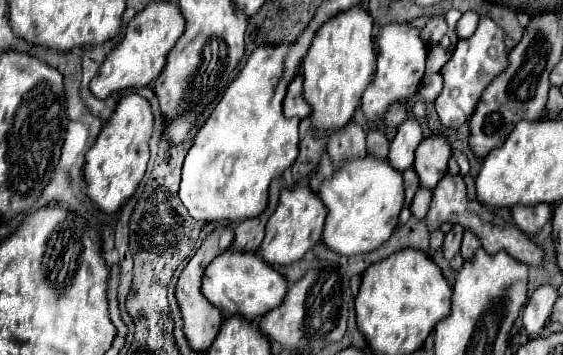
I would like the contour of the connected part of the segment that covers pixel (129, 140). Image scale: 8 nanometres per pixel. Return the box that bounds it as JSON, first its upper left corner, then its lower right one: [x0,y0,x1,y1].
[83,94,153,214]

